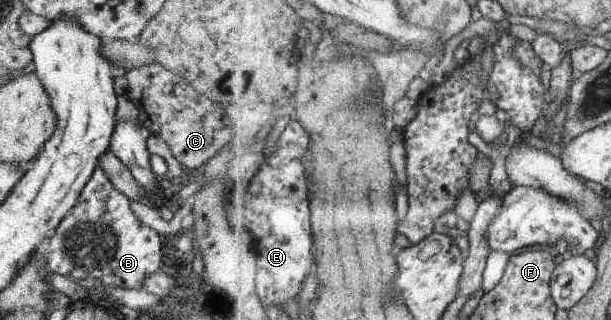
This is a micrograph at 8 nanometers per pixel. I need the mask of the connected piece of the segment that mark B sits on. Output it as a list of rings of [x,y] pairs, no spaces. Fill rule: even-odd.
[[[96,166],[81,189],[77,202],[70,211],[66,212],[42,244],[35,249],[35,253],[39,253],[42,257],[48,271],[58,273],[70,280],[82,281],[90,277],[100,279],[103,285],[110,288],[140,288],[144,278],[157,272],[161,260],[165,260],[162,252],[164,247],[158,234],[136,220],[128,203],[129,199],[119,192],[109,182],[105,172]]]

